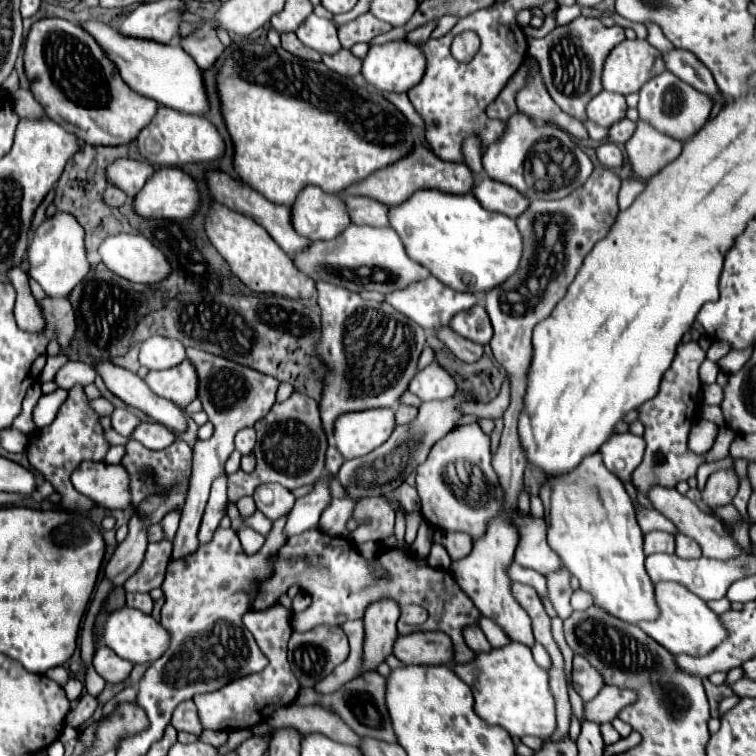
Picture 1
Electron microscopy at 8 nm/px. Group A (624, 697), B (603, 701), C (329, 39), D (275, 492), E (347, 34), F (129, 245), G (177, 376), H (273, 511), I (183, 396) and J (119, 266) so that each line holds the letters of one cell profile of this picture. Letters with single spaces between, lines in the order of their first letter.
A B
C
D H
E
F J
G I

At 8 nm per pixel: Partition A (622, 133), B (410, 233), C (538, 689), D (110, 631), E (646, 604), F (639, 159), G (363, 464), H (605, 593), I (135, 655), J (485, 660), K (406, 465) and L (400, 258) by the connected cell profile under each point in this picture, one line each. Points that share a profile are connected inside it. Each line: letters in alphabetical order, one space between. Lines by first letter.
A
B
C J
D I
E H
F
G K
L

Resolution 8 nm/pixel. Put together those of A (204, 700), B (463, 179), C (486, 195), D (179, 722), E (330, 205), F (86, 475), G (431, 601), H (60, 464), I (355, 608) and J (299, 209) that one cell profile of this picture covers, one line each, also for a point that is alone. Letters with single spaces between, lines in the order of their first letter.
A
B
C
D
E J
F
G I
H

